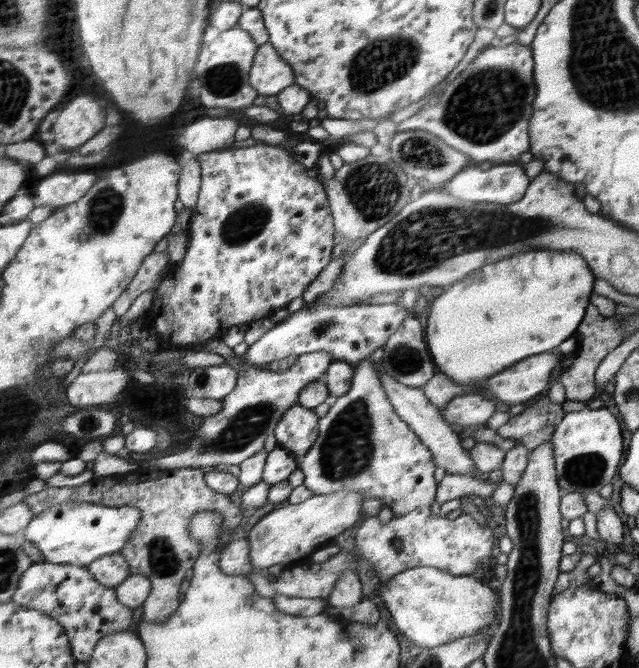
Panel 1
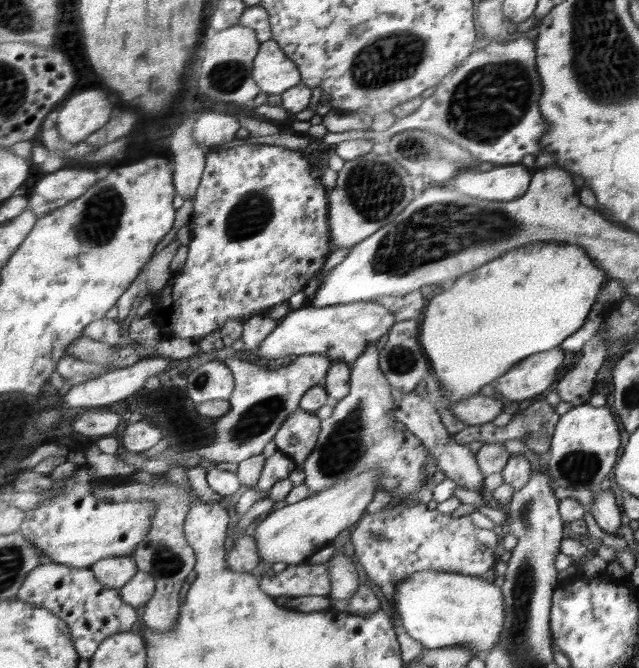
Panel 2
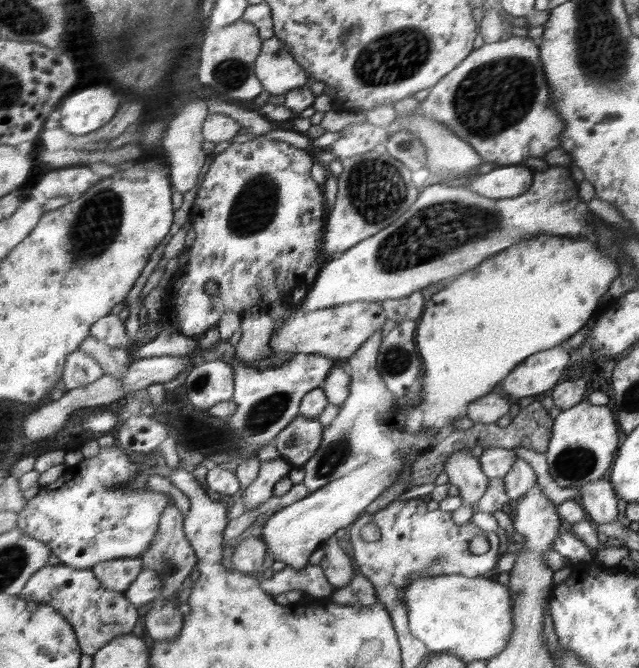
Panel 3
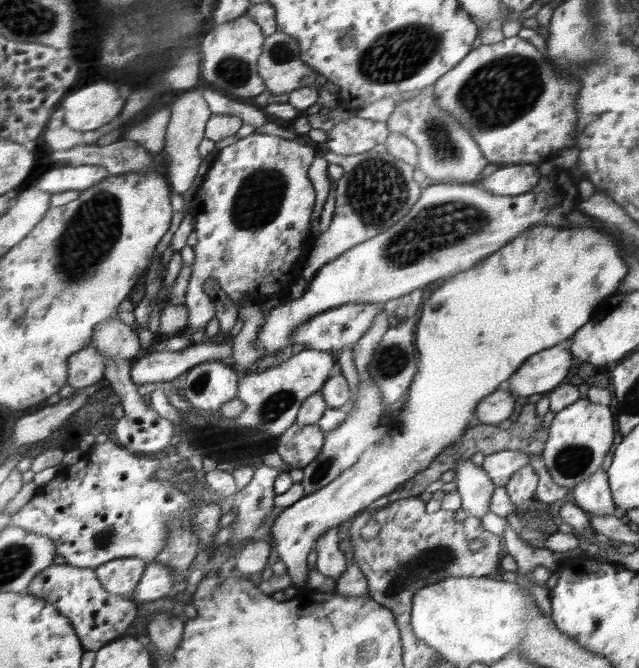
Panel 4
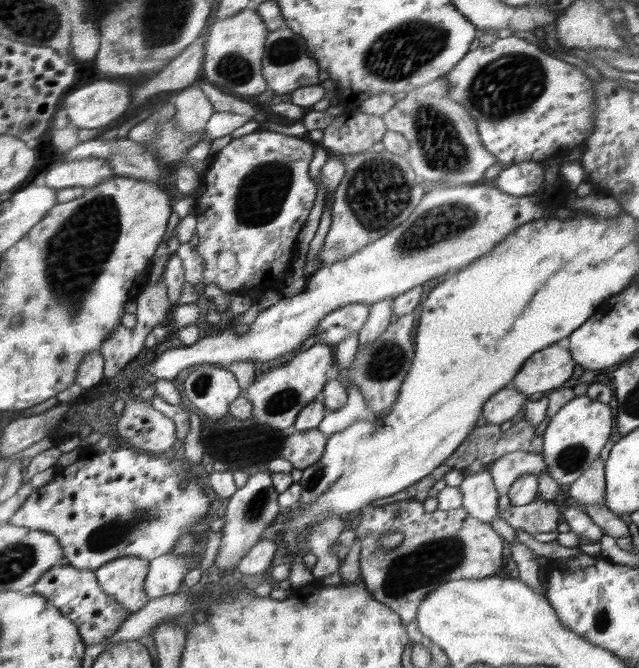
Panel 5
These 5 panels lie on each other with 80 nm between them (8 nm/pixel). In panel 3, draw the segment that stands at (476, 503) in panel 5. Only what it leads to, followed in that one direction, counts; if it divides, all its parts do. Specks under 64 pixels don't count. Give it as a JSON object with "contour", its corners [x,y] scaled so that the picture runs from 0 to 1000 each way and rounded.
{"contour":[[[732,675],[709,677],[693,705],[717,729],[723,757],[742,757],[764,731],[765,716],[754,707],[750,687]]]}

